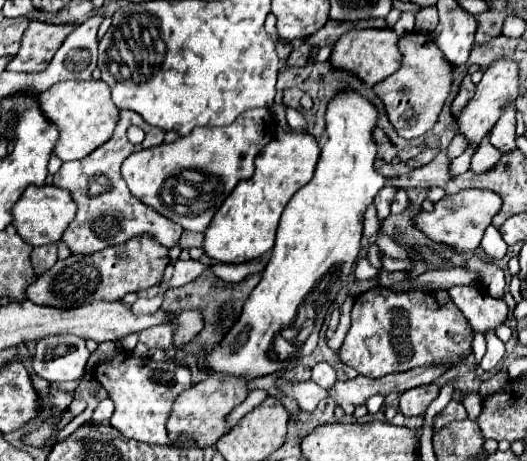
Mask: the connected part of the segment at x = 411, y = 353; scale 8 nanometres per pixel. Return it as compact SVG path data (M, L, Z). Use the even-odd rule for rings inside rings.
M378 285L378 287L374 287L374 289L368 289L368 291L364 291L364 293L360 293L358 297L356 297L356 303L354 303L354 309L352 309L352 327L350 327L350 331L348 331L348 335L346 335L346 339L344 339L344 343L342 343L342 349L340 349L340 359L346 363L346 365L350 365L350 367L354 367L360 375L364 375L364 377L384 377L384 375L388 375L388 373L402 373L402 371L410 371L410 369L414 369L414 367L422 367L422 365L454 365L454 363L460 363L460 361L464 361L470 353L472 353L472 339L474 339L474 331L472 331L472 327L470 327L470 323L466 321L466 317L464 315L460 315L460 309L448 299L446 303L438 303L438 299L434 297L434 293L432 291L392 291L392 289L388 289L388 287L382 287L382 285Z

